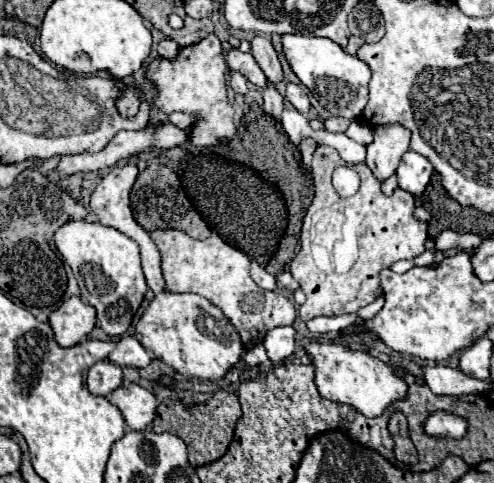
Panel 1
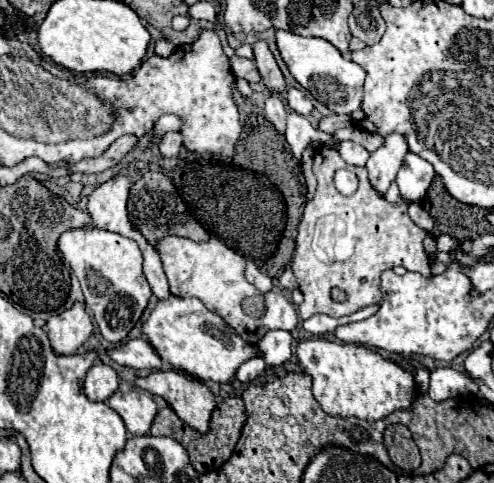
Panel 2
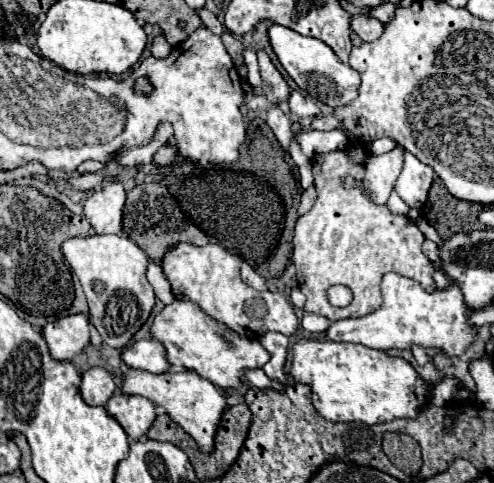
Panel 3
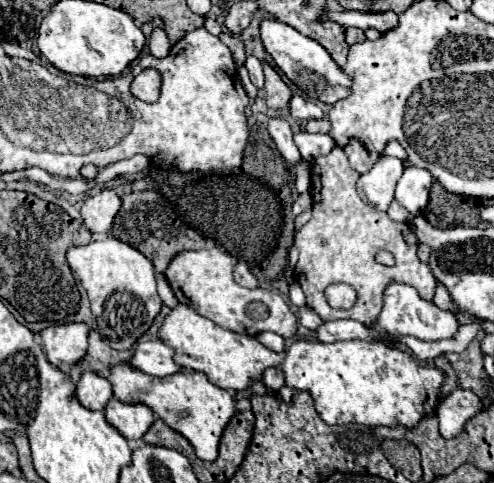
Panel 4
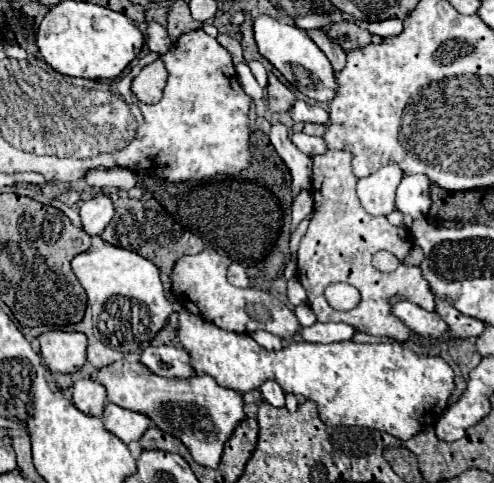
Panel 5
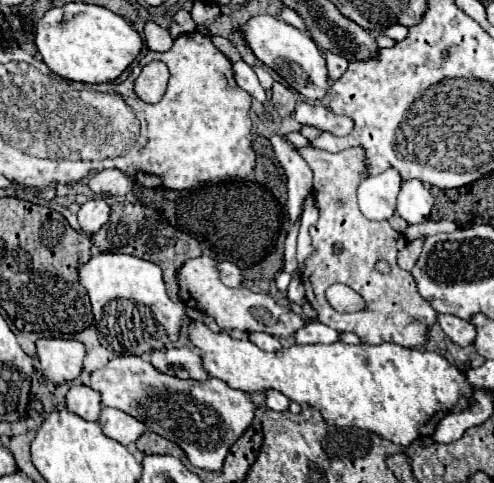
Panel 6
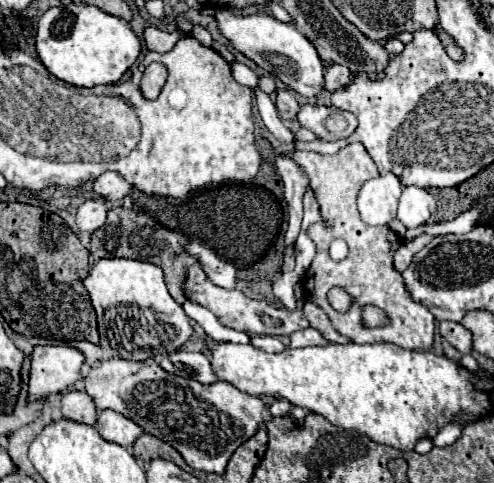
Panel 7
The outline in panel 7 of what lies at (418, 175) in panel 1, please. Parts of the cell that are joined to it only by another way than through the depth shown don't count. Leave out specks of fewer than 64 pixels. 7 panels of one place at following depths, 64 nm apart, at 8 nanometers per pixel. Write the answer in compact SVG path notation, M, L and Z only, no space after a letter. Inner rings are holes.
M406 186L398 206L398 220L410 230L426 224L436 212L436 200L424 188Z

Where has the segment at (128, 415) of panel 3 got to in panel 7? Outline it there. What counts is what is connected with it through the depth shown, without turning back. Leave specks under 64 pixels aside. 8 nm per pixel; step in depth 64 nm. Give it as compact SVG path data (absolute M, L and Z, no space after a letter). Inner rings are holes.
M102 410L98 414L96 430L104 440L120 444L124 448L132 446L134 440L142 434L142 428L138 424L134 424L132 420L128 420L126 416L122 416L114 410Z

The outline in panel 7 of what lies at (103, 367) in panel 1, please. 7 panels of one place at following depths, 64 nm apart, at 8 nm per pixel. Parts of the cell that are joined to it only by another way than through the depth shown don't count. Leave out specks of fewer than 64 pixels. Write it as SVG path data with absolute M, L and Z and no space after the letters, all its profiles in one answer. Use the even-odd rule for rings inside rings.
M76 390L66 392L62 396L60 410L66 420L74 420L74 422L88 424L88 426L96 424L96 408L86 392L76 392Z

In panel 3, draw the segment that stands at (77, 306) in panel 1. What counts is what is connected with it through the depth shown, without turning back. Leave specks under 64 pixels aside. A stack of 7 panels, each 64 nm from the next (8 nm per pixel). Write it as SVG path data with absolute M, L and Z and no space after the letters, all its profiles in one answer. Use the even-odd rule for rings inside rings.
M84 314L64 316L48 322L42 328L42 336L48 344L50 356L60 362L68 362L78 356L90 342L90 320Z

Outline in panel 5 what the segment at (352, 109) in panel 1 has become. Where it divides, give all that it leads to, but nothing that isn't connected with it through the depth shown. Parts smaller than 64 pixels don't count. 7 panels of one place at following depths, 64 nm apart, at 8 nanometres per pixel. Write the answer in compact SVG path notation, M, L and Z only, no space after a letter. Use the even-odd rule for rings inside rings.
M258 16L254 20L254 40L258 52L302 94L318 102L330 102L336 94L336 76L324 52L308 38L306 32L298 30L286 20L276 20L272 16Z

